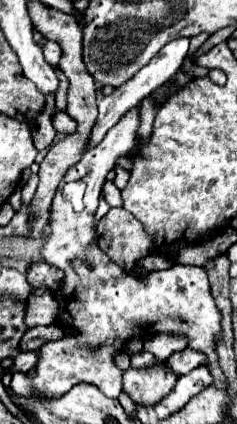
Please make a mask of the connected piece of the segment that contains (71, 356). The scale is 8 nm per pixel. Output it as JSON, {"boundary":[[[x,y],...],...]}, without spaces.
{"boundary":[[[138,107],[132,109],[128,115],[124,115],[118,125],[114,125],[104,141],[96,145],[96,149],[90,149],[84,153],[84,157],[66,173],[62,179],[62,185],[68,181],[84,181],[86,190],[84,194],[84,209],[74,211],[72,205],[62,197],[62,185],[56,191],[56,197],[52,201],[50,209],[50,237],[46,239],[46,245],[42,247],[42,257],[46,263],[58,267],[64,271],[64,285],[54,291],[58,305],[60,305],[60,315],[58,323],[74,327],[76,333],[64,335],[58,341],[50,341],[38,349],[38,365],[36,365],[36,375],[30,377],[28,373],[16,373],[16,395],[20,397],[40,397],[40,399],[58,399],[64,393],[68,393],[74,385],[78,383],[92,383],[96,385],[104,395],[108,397],[118,397],[122,393],[122,371],[114,365],[114,355],[122,351],[124,343],[130,337],[148,337],[152,333],[176,333],[176,335],[186,335],[188,337],[188,347],[202,351],[210,363],[216,363],[216,351],[214,351],[214,339],[220,331],[220,311],[214,305],[214,299],[210,295],[210,285],[206,279],[206,271],[202,267],[190,267],[190,265],[172,265],[170,269],[164,271],[152,271],[144,279],[138,279],[136,273],[124,271],[118,267],[108,255],[98,247],[96,243],[96,231],[92,227],[94,221],[94,211],[98,205],[98,197],[102,193],[102,185],[106,181],[108,171],[114,167],[114,161],[120,155],[126,155],[134,151],[136,147],[136,129],[138,129]]]}

